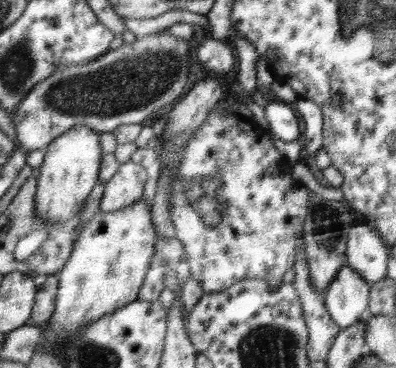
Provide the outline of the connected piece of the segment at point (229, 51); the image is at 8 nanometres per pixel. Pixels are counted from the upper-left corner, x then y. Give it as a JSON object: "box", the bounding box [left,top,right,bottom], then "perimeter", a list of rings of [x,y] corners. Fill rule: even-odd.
{"box":[196,36,236,73],"perimeter":[[[208,36],[196,51],[200,64],[209,71],[213,69],[217,73],[225,73],[234,67],[236,52],[229,41]]]}

